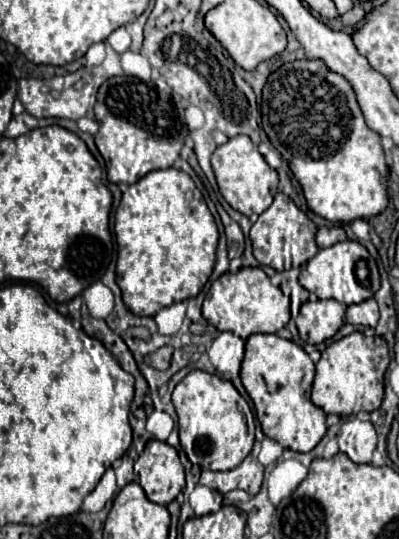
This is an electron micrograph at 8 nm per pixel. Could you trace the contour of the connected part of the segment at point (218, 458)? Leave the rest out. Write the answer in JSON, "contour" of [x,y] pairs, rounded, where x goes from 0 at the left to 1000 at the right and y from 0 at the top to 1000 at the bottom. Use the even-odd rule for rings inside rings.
{"contour":[[[476,688],[436,718],[431,748],[451,785],[451,826],[481,863],[526,874],[576,874],[632,837],[637,796],[622,792],[632,763],[576,707],[516,688]]]}

